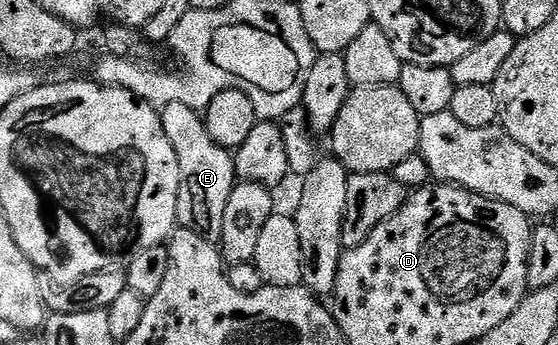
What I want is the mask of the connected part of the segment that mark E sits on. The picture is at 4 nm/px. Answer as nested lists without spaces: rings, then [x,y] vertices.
[[[163,104],[160,120],[162,129],[166,129],[166,137],[170,137],[170,145],[174,145],[178,153],[180,192],[176,217],[179,226],[207,239],[219,240],[222,233],[222,217],[226,217],[226,201],[230,201],[230,193],[238,182],[233,152],[218,145],[214,137],[210,137],[203,114],[190,109],[190,105]]]

